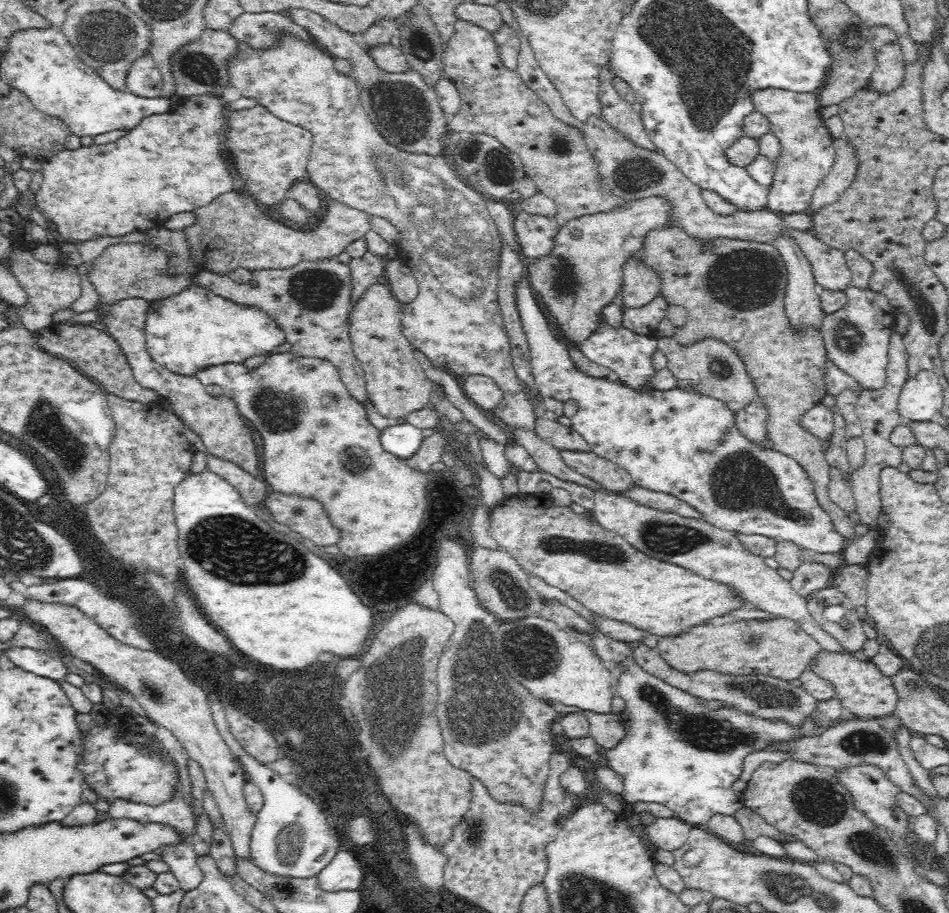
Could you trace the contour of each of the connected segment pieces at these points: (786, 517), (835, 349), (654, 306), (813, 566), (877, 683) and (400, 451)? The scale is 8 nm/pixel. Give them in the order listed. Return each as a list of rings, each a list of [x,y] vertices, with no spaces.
[[[525,276],[518,280],[514,292],[520,323],[530,351],[531,377],[537,390],[544,397],[577,402],[576,414],[565,422],[586,441],[590,451],[621,466],[636,485],[674,496],[690,505],[702,520],[718,528],[780,538],[818,552],[843,552],[844,538],[816,500],[807,472],[789,455],[781,454],[774,448],[758,449],[752,446],[732,428],[732,411],[724,402],[686,389],[679,383],[670,390],[634,392],[617,382],[582,373],[570,358],[570,346],[557,334],[537,300],[534,300]]]
[[[850,283],[843,288],[846,302],[832,314],[824,313],[818,330],[823,338],[828,359],[846,371],[855,382],[866,388],[881,387],[887,366],[888,343],[895,314],[889,309],[886,296],[871,288],[857,288]]]
[[[656,296],[640,308],[620,306],[624,308],[620,326],[638,334],[653,336],[653,331],[667,318],[668,305],[667,300]]]
[[[810,562],[800,563],[793,571],[788,581],[790,588],[800,597],[806,599],[820,589],[831,585],[834,570],[826,568],[823,564]]]
[[[820,650],[815,657],[815,672],[834,686],[842,708],[852,714],[858,714],[860,719],[874,720],[880,716],[894,714],[894,708],[898,704],[898,693],[892,685],[891,678],[878,671],[870,660],[862,661],[846,651],[837,653]]]
[[[400,420],[400,424],[379,430],[382,448],[404,460],[414,454],[422,439],[422,429],[404,420]]]

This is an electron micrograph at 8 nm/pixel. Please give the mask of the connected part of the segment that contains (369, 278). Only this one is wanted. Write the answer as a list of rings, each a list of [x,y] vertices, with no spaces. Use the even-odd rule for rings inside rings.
[[[371,253],[362,254],[360,258],[352,258],[345,264],[349,268],[351,291],[349,300],[356,302],[363,295],[364,289],[372,283],[383,280],[383,266],[386,260]]]

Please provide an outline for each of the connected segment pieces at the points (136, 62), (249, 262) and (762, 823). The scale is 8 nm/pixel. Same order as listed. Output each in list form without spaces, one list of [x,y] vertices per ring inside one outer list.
[[[147,53],[131,60],[125,76],[125,90],[141,97],[156,98],[160,88],[159,72]]]
[[[231,192],[220,194],[210,204],[200,206],[194,212],[196,223],[184,229],[187,242],[191,246],[190,256],[193,259],[194,266],[198,270],[208,269],[222,275],[225,275],[226,271],[235,269],[236,267],[244,267],[248,270],[255,269],[256,267],[284,268],[300,260],[337,258],[338,255],[344,252],[344,248],[352,240],[356,240],[356,238],[364,239],[363,234],[371,229],[370,215],[362,210],[351,208],[337,201],[330,202],[326,218],[322,220],[322,224],[316,230],[310,232],[296,230],[272,220],[258,208],[254,199],[250,196],[241,196],[240,194]]]
[[[742,808],[738,810],[734,818],[738,820],[743,831],[743,836],[750,841],[758,837],[769,837],[773,843],[776,841],[784,842],[796,842],[798,837],[796,835],[783,833],[775,826],[768,824],[762,816],[757,815],[751,809]]]

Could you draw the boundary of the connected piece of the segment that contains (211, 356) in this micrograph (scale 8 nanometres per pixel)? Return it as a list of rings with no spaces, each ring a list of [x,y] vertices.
[[[192,288],[149,302],[143,344],[150,358],[166,370],[195,375],[214,363],[246,361],[285,345],[282,331],[262,310],[233,304],[210,290]]]

